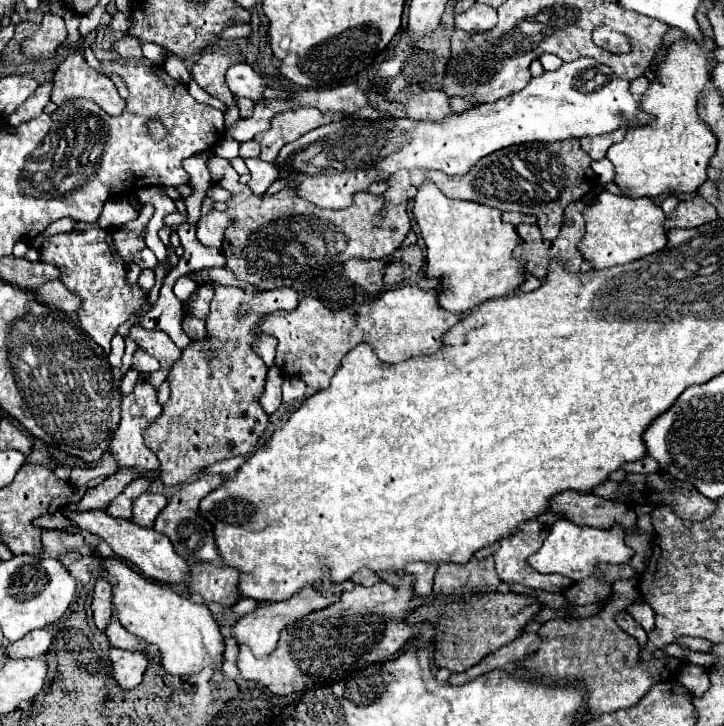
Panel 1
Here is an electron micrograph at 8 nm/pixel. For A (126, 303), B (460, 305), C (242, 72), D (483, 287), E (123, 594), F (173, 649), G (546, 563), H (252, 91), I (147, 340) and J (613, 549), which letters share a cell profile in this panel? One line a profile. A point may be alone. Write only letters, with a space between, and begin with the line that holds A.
A
B D
C H
E F
G J
I

